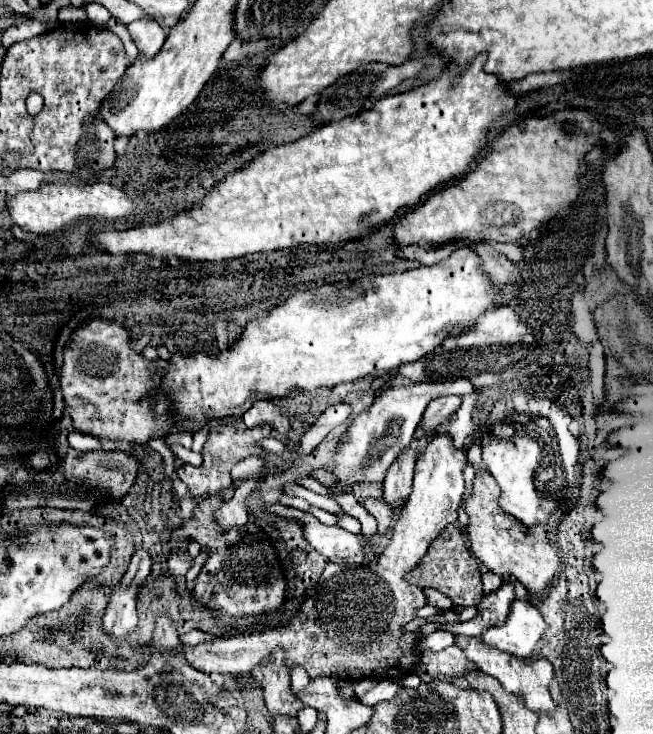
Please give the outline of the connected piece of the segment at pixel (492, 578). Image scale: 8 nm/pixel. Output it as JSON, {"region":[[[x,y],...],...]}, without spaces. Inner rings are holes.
{"region":[[[482,571],[482,583],[484,583],[484,591],[492,593],[492,589],[498,589],[502,585],[502,577],[494,575],[492,571]]]}

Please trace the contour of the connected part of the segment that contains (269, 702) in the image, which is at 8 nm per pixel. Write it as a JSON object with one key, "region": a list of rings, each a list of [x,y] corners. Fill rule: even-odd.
{"region":[[[274,649],[274,653],[266,659],[264,665],[260,665],[262,671],[262,689],[264,689],[264,701],[266,709],[272,715],[288,715],[296,717],[298,709],[304,705],[302,701],[296,701],[290,689],[290,671],[284,665],[284,651]]]}

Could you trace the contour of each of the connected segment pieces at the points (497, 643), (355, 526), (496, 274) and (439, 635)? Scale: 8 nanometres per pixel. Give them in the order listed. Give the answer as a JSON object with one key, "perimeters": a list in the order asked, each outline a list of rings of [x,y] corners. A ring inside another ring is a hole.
{"perimeters":[[[[514,599],[506,623],[502,627],[488,629],[482,635],[482,641],[488,647],[508,651],[516,657],[528,657],[532,655],[534,645],[542,637],[544,629],[546,623],[540,611],[524,599]]],[[[338,513],[336,517],[338,517],[338,525],[340,525],[342,529],[346,529],[346,531],[350,531],[350,533],[360,533],[360,523],[358,523],[354,517],[350,517],[350,515],[346,515],[346,513]]],[[[470,243],[470,249],[472,247],[480,258],[481,270],[487,273],[493,282],[498,284],[522,283],[520,270],[515,263],[510,262],[504,256],[491,255],[480,244]]],[[[437,630],[426,636],[420,643],[422,650],[438,652],[455,643],[455,635],[448,631]]]]}

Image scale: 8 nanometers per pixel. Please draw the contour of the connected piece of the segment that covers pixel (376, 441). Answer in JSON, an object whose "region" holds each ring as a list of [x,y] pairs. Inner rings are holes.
{"region":[[[456,379],[446,381],[446,385],[432,385],[432,383],[408,383],[408,385],[394,385],[388,389],[382,389],[374,403],[364,409],[348,427],[348,431],[342,435],[338,449],[330,461],[330,471],[336,477],[336,485],[328,487],[328,495],[334,497],[338,493],[350,493],[352,485],[356,483],[382,483],[388,467],[398,457],[398,453],[410,443],[418,423],[422,421],[422,413],[428,405],[428,401],[440,397],[440,395],[472,395],[476,389],[470,385],[468,379]]]}

